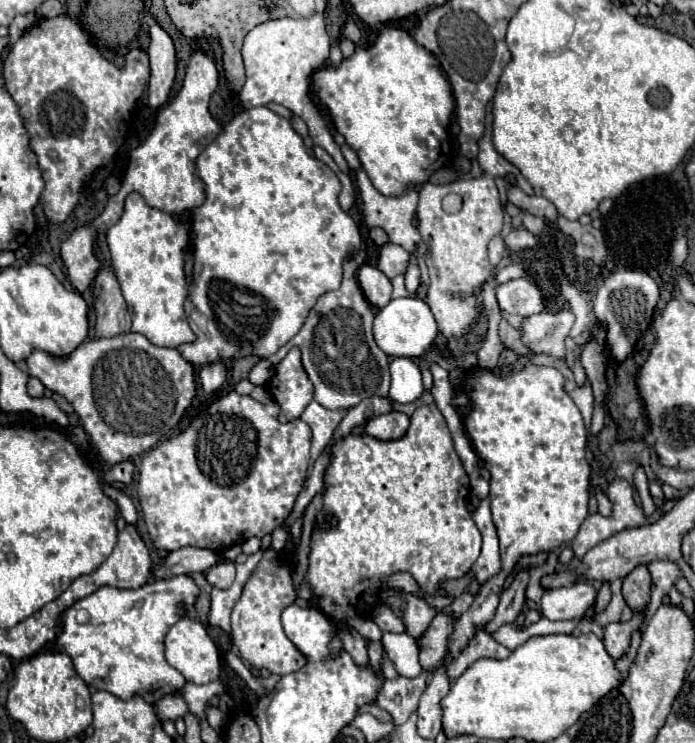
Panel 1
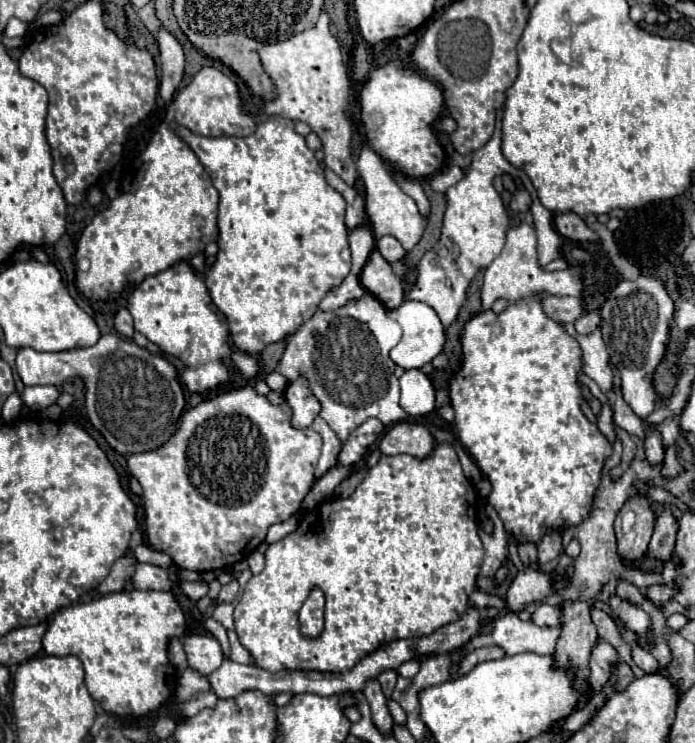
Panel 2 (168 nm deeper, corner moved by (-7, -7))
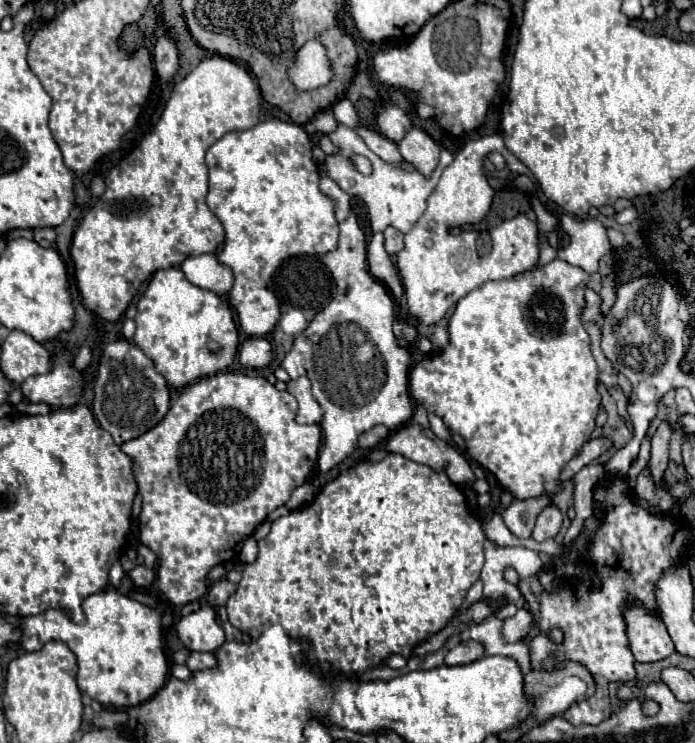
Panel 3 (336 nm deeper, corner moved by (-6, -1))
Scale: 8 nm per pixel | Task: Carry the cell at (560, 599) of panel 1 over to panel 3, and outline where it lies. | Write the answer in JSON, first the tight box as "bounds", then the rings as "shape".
{"bounds":[503,608,535,642],"shape":[[[521,608],[521,610],[517,610],[517,614],[513,618],[507,618],[505,620],[503,636],[505,636],[507,642],[517,642],[523,636],[527,636],[533,626],[535,626],[533,614],[527,608]]]}

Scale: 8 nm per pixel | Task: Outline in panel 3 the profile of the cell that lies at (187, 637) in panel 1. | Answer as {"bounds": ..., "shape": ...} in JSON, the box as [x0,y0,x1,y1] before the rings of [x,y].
{"bounds":[177,602,225,652],"shape":[[[201,602],[201,610],[183,616],[177,624],[181,642],[193,652],[217,652],[225,644],[225,632],[215,620],[215,612],[209,604]]]}

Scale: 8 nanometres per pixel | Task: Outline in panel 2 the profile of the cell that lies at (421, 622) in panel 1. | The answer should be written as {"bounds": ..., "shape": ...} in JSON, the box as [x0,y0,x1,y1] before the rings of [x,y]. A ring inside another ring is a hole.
{"bounds":[234,444,484,672],"shape":[[[438,444],[438,448],[432,452],[432,456],[428,456],[424,460],[418,460],[414,456],[408,456],[408,454],[382,456],[380,462],[368,470],[366,478],[362,480],[362,484],[356,488],[356,492],[352,496],[328,500],[320,506],[320,512],[326,514],[328,522],[312,522],[314,526],[310,528],[310,532],[312,532],[310,536],[290,538],[289,535],[268,546],[266,568],[248,580],[242,597],[234,610],[234,630],[238,634],[240,644],[252,654],[256,666],[270,670],[270,672],[278,672],[278,670],[348,672],[364,656],[374,654],[380,646],[384,646],[392,640],[422,638],[422,636],[432,634],[434,630],[446,626],[446,622],[454,622],[454,618],[458,618],[458,614],[462,614],[462,610],[466,610],[468,598],[476,590],[476,578],[478,578],[478,572],[480,572],[480,566],[484,560],[484,546],[482,546],[482,540],[480,540],[478,528],[476,528],[476,502],[478,502],[478,496],[462,472],[458,454],[448,444]],[[312,588],[320,588],[324,594],[324,600],[326,600],[326,604],[324,604],[324,630],[318,638],[308,638],[308,636],[300,634],[300,624],[298,623],[299,610],[306,602],[306,598],[310,596]]]}

